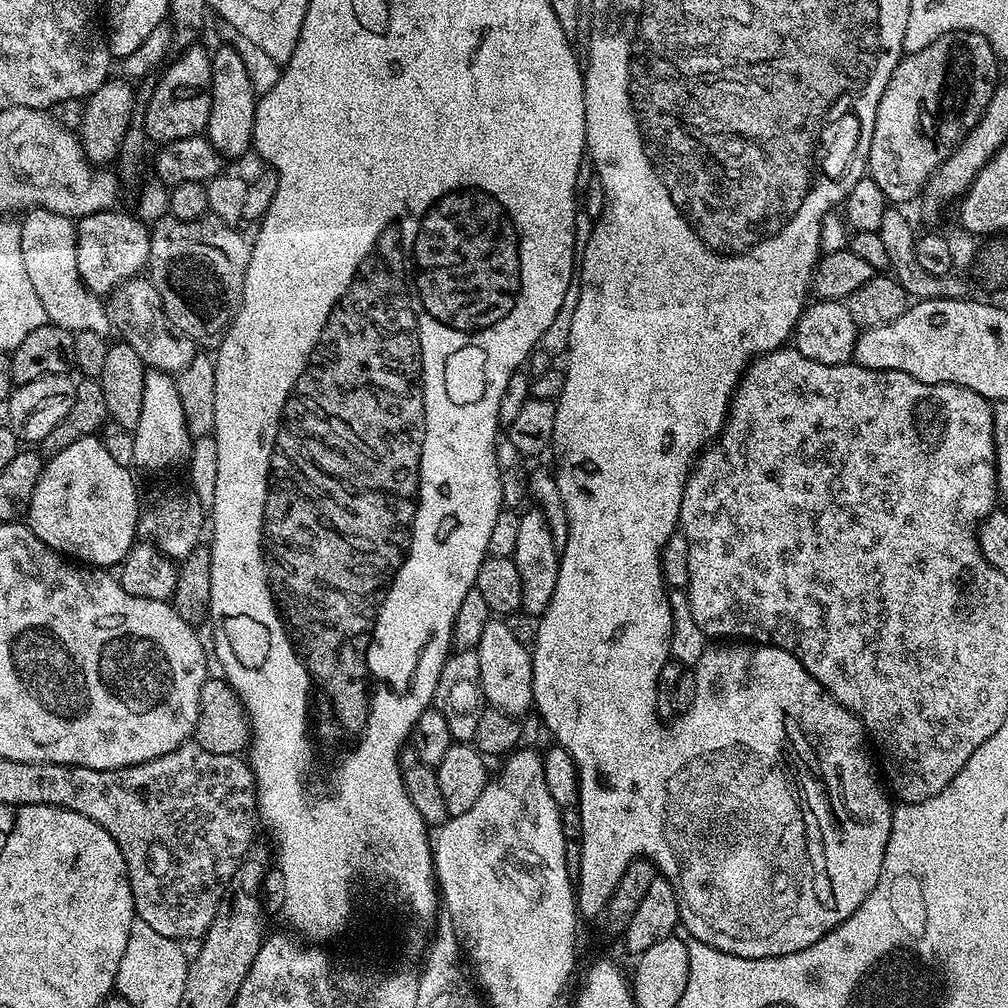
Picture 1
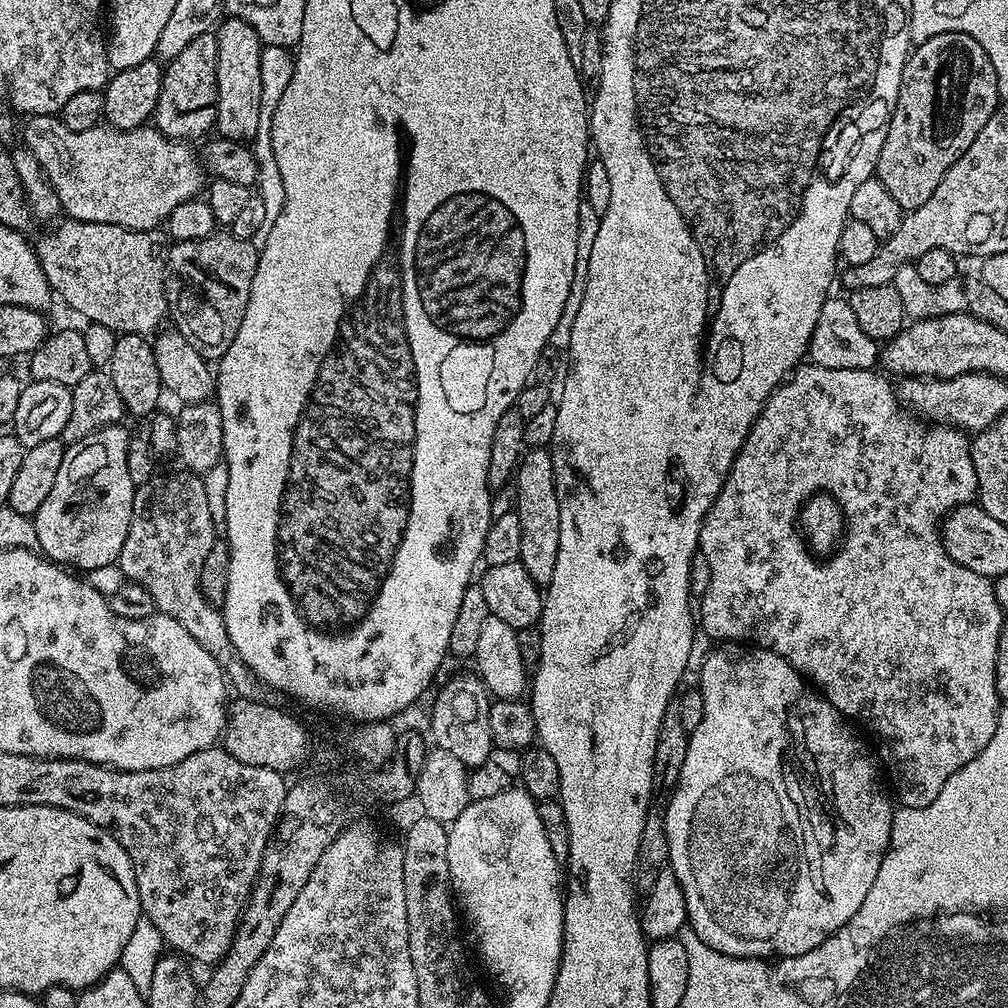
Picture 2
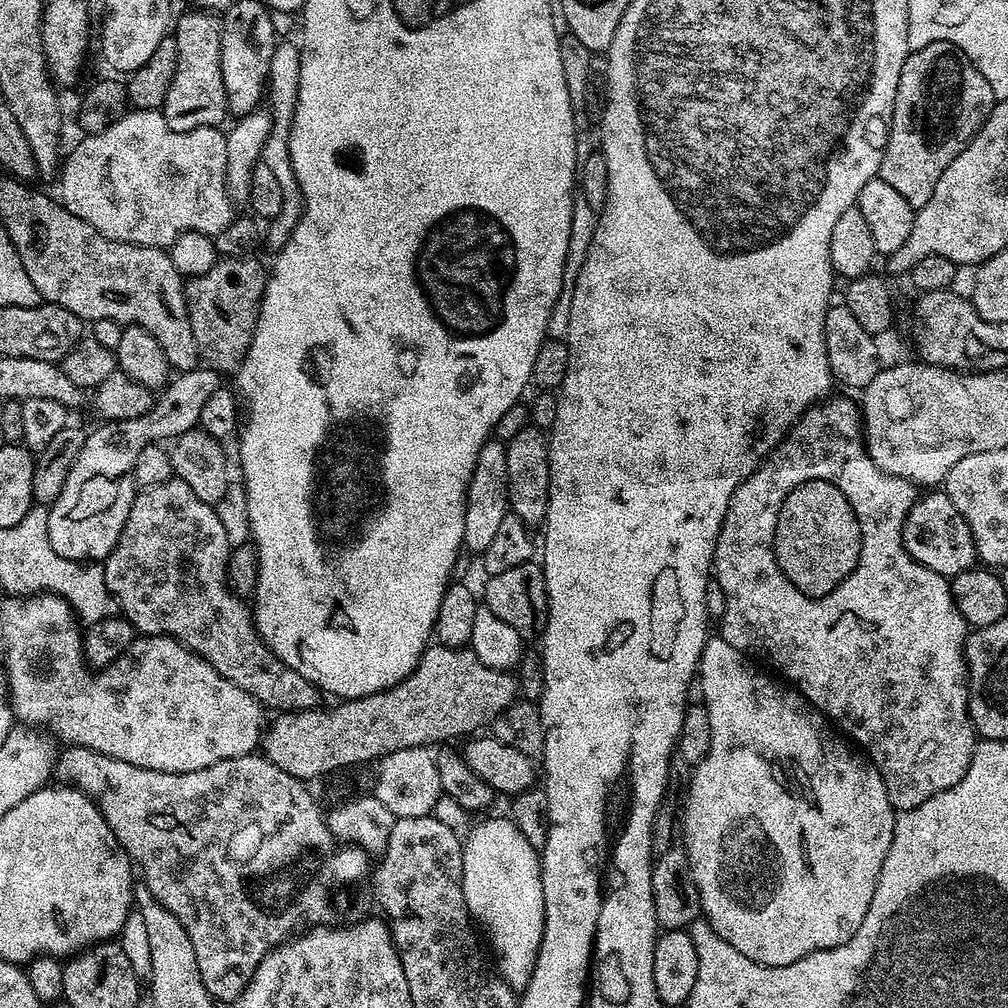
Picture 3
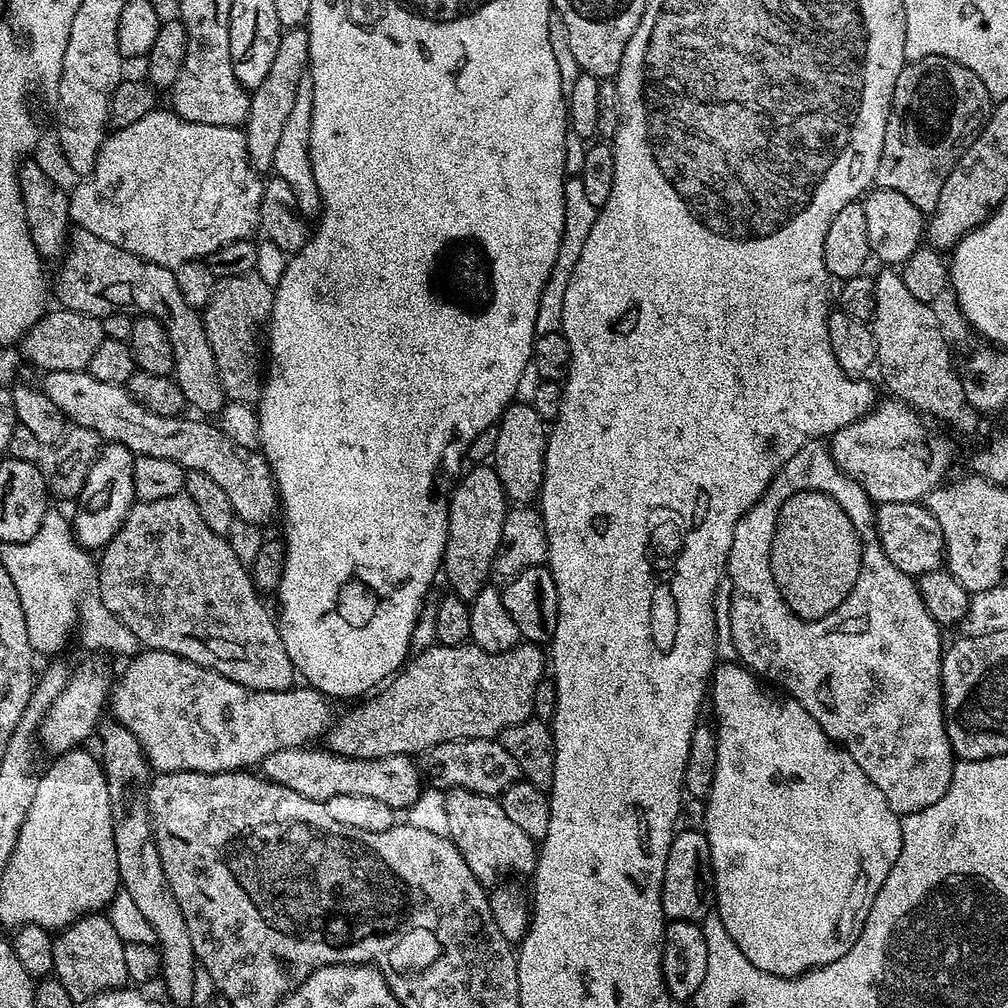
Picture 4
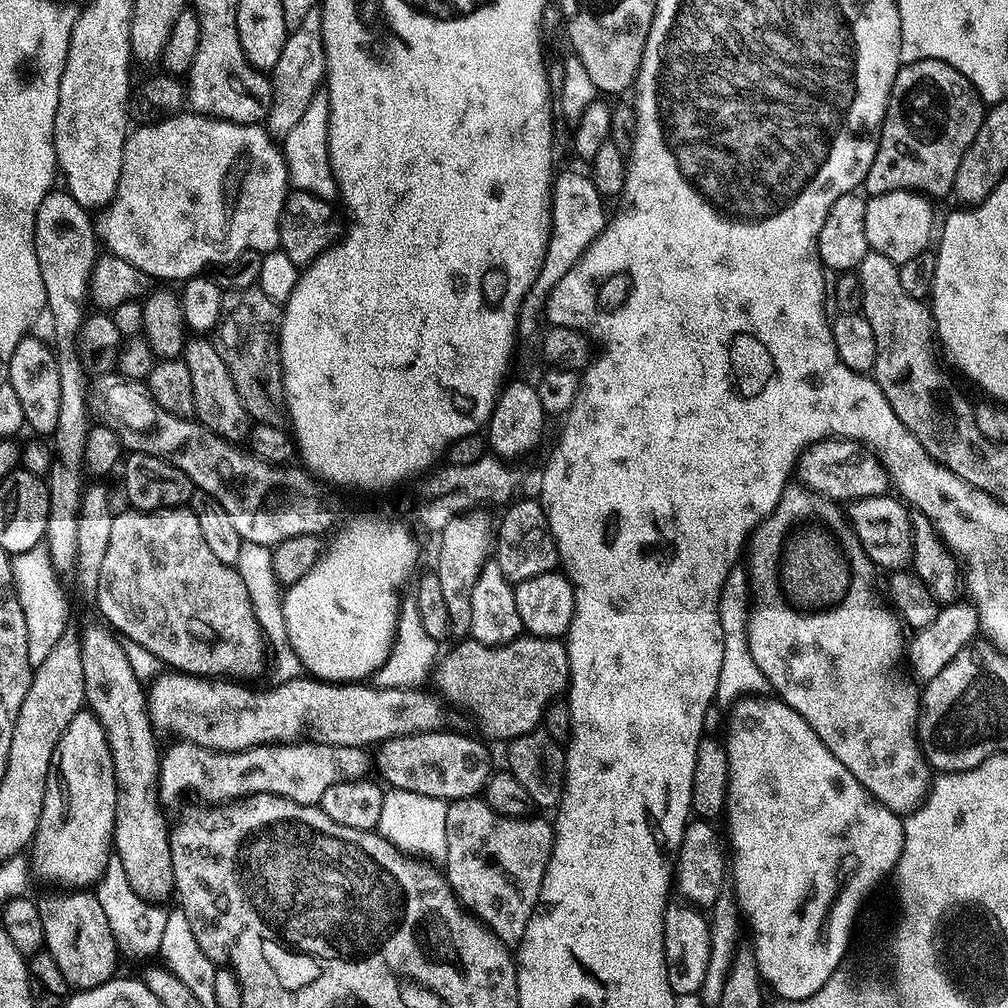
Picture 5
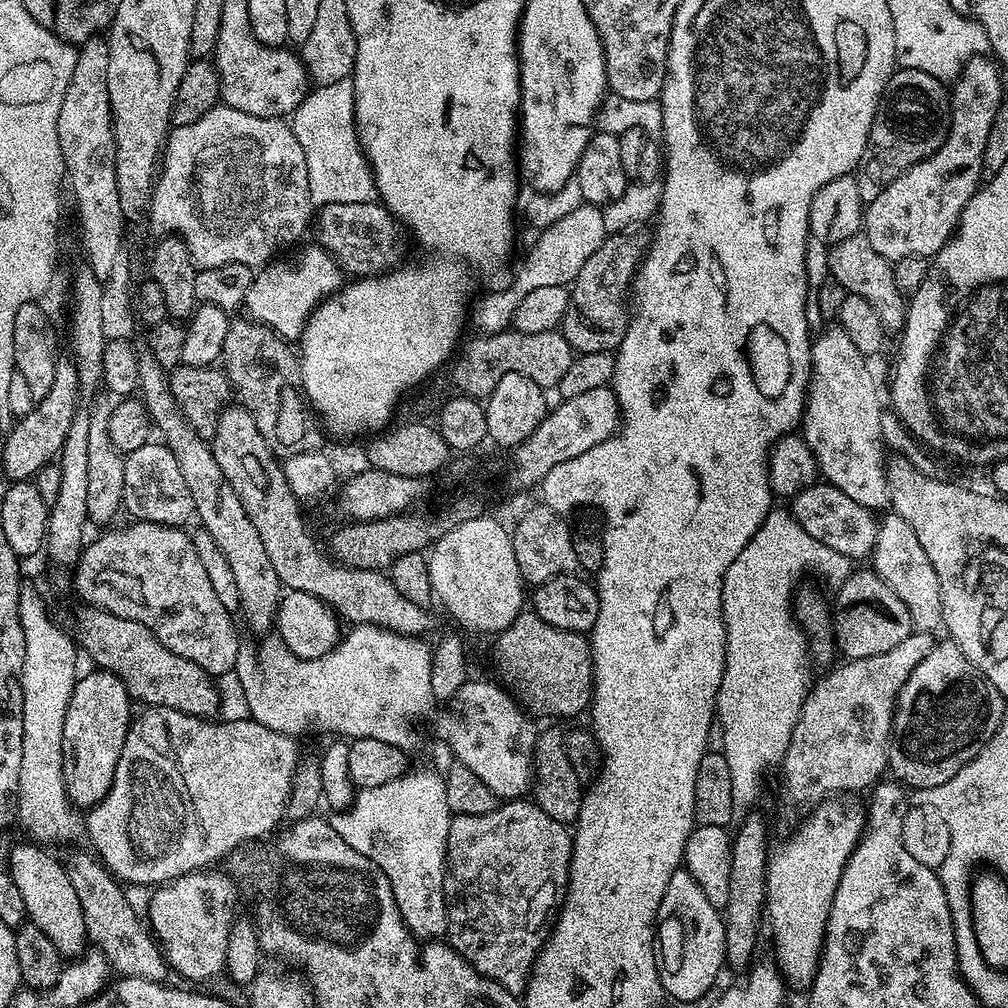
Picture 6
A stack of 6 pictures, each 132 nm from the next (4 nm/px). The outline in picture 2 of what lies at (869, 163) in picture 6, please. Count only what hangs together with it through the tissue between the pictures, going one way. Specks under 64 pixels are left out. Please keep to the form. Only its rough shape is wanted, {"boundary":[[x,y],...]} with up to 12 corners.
{"boundary":[[970,34],[911,49],[874,173],[930,199],[1001,99]]}

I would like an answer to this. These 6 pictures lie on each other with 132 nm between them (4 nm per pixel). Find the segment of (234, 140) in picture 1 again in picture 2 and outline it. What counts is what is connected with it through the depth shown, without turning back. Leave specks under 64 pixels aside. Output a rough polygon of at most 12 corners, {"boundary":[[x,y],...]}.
{"boundary":[[237,16],[215,33],[214,128],[248,144],[262,110],[262,45]]}

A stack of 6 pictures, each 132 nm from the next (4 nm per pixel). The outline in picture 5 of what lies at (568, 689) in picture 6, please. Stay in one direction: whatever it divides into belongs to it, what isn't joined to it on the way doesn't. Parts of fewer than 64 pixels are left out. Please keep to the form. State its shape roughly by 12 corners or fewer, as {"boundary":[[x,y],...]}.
{"boundary":[[461,639],[439,695],[510,742],[567,693],[563,639]]}

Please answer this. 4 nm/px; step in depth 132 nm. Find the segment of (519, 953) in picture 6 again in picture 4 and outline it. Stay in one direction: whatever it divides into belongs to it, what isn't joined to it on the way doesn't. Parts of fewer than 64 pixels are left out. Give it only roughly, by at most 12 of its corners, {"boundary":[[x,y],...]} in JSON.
{"boundary":[[458,787],[447,837],[480,884],[535,873],[537,841],[499,799]]}

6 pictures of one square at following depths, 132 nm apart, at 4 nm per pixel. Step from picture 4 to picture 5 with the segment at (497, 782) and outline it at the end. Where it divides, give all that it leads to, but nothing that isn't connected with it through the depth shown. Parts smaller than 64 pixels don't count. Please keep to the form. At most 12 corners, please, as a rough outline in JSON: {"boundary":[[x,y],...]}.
{"boundary":[[460,732],[383,740],[374,772],[447,802],[481,793],[488,752]]}

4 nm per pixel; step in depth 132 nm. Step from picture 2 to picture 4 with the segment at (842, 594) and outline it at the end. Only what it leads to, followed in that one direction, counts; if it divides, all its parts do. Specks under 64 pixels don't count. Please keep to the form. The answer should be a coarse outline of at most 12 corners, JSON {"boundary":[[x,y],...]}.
{"boundary":[[812,440],[734,526],[739,663],[773,680],[903,818],[952,781],[946,644],[879,546],[846,602],[792,613],[782,502],[874,501]]}

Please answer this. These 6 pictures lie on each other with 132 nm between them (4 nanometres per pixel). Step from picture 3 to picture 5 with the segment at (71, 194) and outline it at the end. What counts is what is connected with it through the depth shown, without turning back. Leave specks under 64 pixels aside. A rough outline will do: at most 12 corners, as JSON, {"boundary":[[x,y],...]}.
{"boundary":[[260,124],[128,134],[98,240],[156,282],[280,248]]}

